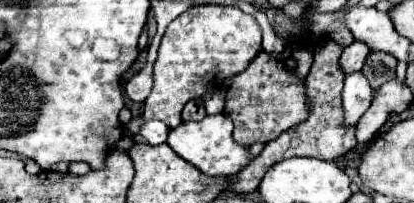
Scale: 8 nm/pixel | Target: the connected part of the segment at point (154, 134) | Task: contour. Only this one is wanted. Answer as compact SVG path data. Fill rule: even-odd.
M148 120L148 122L144 122L144 124L142 124L142 128L140 128L140 132L138 132L138 134L140 134L148 144L156 146L156 144L166 142L168 128L166 128L166 124L164 124L164 122L160 122L160 120Z

